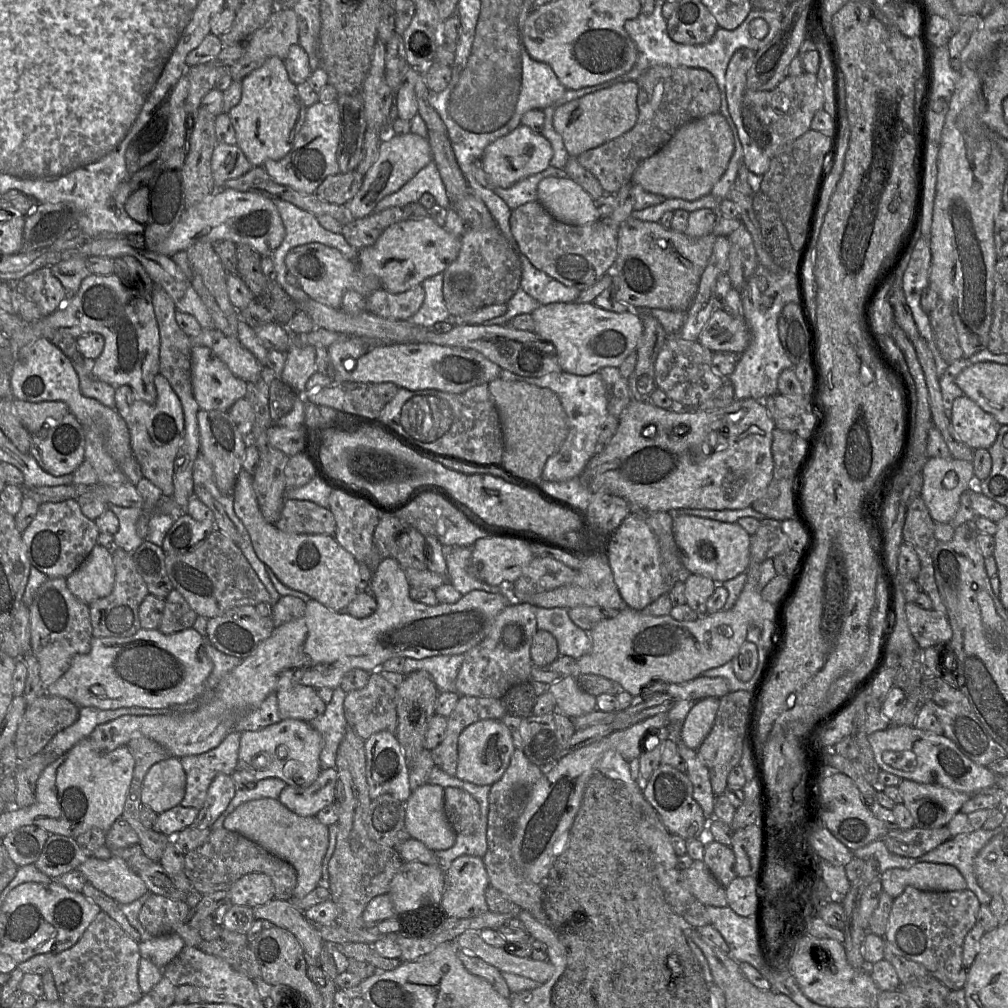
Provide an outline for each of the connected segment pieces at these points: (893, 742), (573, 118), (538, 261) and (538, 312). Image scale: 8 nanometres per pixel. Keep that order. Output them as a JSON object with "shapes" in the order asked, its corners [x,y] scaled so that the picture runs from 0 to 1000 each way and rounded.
{"shapes":[[[[883,719],[860,730],[873,764],[917,778],[929,778],[964,788],[989,779],[989,769],[979,760],[959,752],[947,737],[937,730],[907,720]]],[[[622,80],[554,106],[549,114],[549,126],[558,136],[564,155],[573,156],[575,153],[592,147],[626,129],[633,118],[632,94],[632,81]]],[[[533,198],[517,203],[506,214],[507,231],[527,262],[561,284],[575,289],[606,270],[612,256],[614,225],[595,218],[581,223],[561,222],[547,214]]],[[[548,301],[536,304],[527,312],[530,330],[551,344],[556,368],[573,373],[582,373],[599,364],[613,365],[620,355],[630,349],[638,331],[638,319],[630,308],[609,311],[590,304],[588,301]]]]}

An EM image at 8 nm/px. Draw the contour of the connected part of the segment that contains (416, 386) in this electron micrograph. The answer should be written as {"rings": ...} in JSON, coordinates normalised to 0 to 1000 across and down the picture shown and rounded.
{"rings":[[[374,340],[352,357],[352,363],[345,372],[336,372],[332,377],[313,369],[306,377],[302,396],[306,390],[336,379],[356,379],[364,381],[390,380],[395,385],[406,388],[435,387],[446,391],[456,391],[465,385],[497,373],[498,365],[476,349],[466,345],[436,343],[426,340]]]}

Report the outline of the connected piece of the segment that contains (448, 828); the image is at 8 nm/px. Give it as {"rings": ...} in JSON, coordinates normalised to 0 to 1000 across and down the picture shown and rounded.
{"rings":[[[423,777],[411,784],[403,796],[402,823],[429,844],[443,843],[452,834],[453,826],[444,815],[440,805],[440,782]]]}

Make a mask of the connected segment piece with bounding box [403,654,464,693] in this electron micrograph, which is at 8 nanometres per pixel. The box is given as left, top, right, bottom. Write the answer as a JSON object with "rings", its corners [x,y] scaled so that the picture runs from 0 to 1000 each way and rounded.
{"rings":[[[458,649],[436,650],[418,655],[403,653],[400,669],[421,665],[429,671],[436,688],[452,687],[452,673],[459,655]]]}

